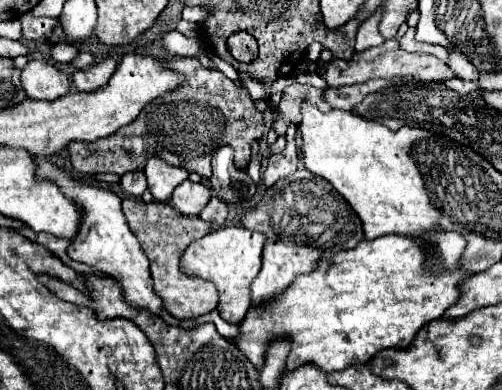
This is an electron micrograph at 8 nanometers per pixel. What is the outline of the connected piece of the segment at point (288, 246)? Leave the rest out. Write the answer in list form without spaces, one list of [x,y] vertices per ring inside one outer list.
[[[298,168],[294,174],[288,176],[288,184],[280,188],[280,182],[276,182],[276,188],[268,188],[256,208],[246,212],[242,216],[242,226],[250,230],[258,230],[266,236],[264,252],[262,252],[262,270],[256,276],[256,280],[250,284],[252,290],[252,304],[262,304],[266,300],[272,300],[272,296],[280,294],[298,274],[308,274],[316,268],[320,258],[332,258],[342,248],[354,248],[358,242],[364,240],[362,222],[356,216],[356,212],[350,208],[350,204],[344,200],[344,196],[324,178],[308,172],[306,168]]]

